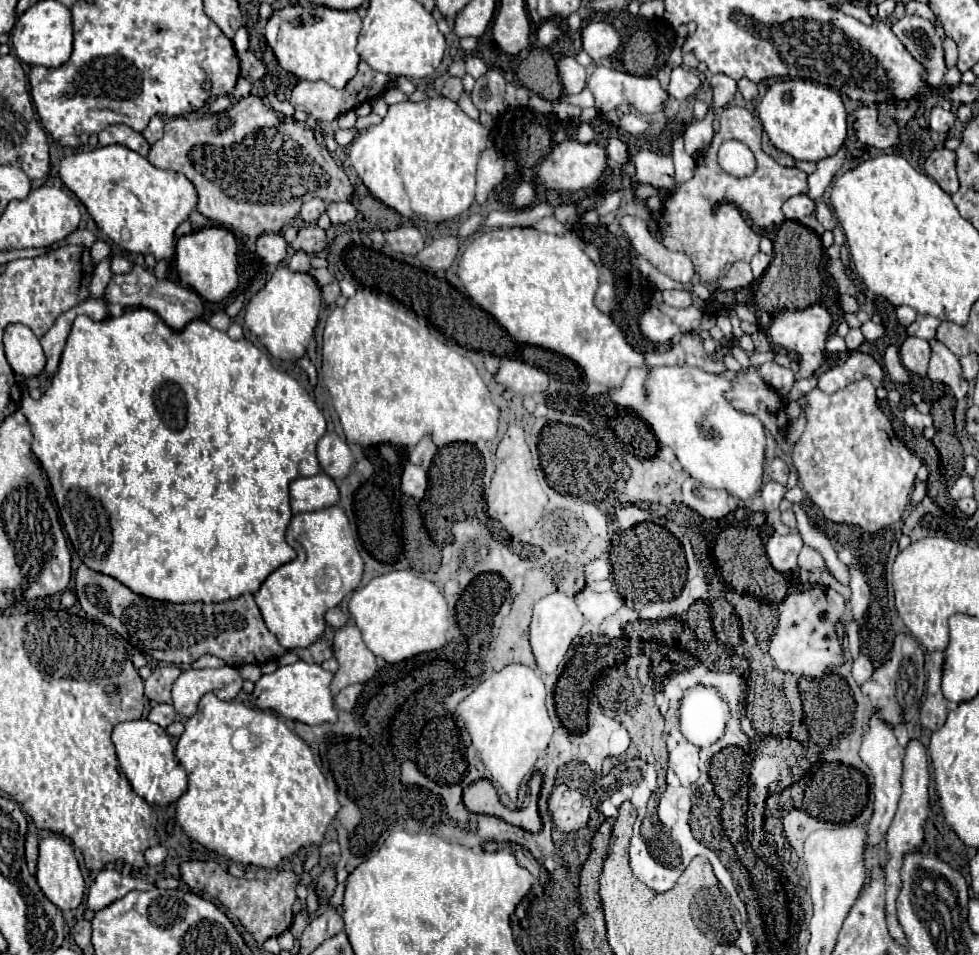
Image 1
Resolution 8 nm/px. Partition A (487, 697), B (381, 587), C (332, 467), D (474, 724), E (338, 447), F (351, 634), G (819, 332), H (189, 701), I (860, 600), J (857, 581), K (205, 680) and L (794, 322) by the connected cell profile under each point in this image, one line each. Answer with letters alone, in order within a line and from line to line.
A D
B
C E
F
G L
H K
I J

